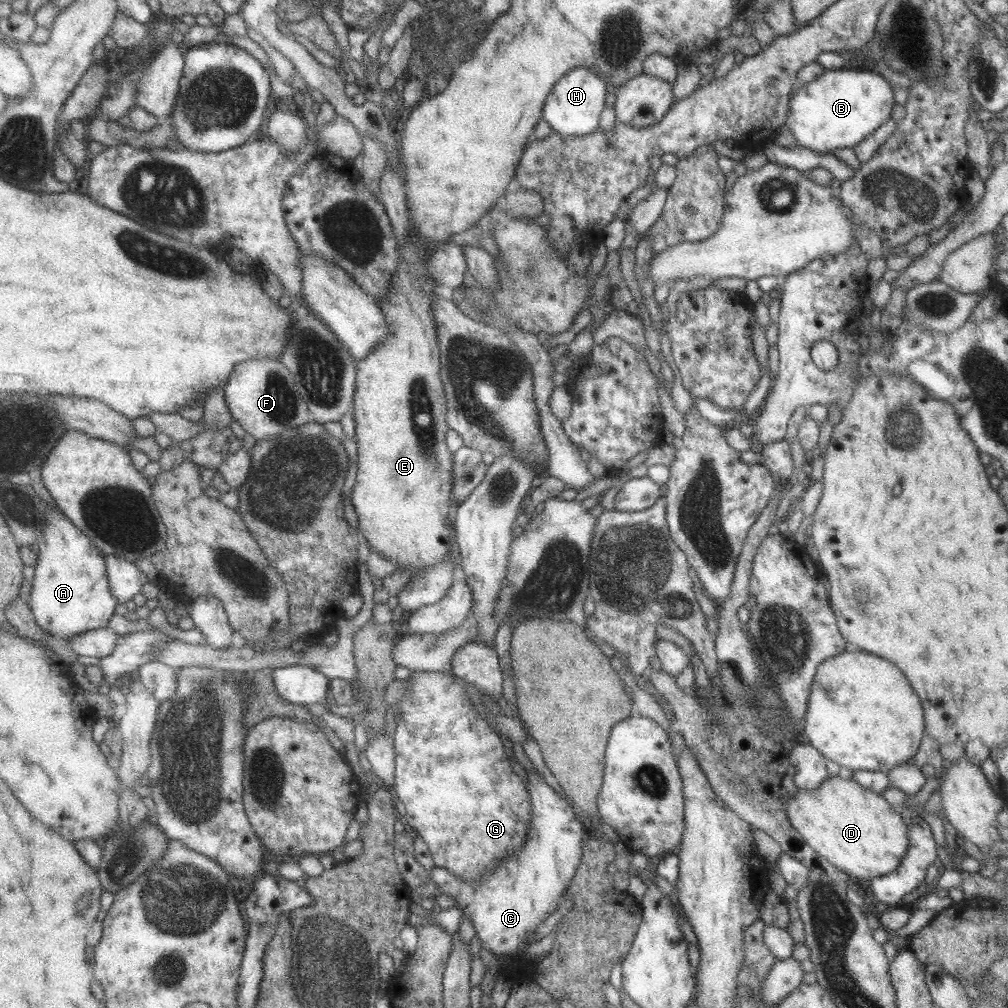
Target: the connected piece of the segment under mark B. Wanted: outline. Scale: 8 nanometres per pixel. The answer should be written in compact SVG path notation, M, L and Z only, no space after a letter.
M868 68L824 69L815 80L801 85L797 92L791 93L784 124L803 148L820 153L829 153L834 148L853 148L890 117L894 103L892 87L883 76Z

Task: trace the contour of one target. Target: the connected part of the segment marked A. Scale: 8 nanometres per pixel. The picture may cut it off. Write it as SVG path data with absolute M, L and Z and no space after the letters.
M47 506L46 525L36 552L36 575L31 582L29 606L38 626L67 641L78 634L109 627L120 600L112 593L105 553L59 506L54 509Z

